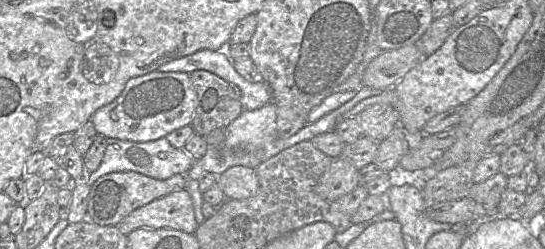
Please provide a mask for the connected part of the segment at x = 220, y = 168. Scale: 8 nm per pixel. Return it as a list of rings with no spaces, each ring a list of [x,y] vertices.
[[[361,86],[351,100],[341,105],[339,108],[327,113],[319,120],[310,124],[306,124],[294,135],[285,139],[276,137],[277,106],[272,101],[255,110],[243,110],[236,119],[234,119],[227,127],[225,127],[225,141],[222,148],[218,149],[215,146],[208,144],[205,155],[198,160],[194,160],[192,167],[185,174],[186,178],[189,181],[198,181],[198,179],[207,172],[214,173],[218,176],[228,168],[235,165],[241,165],[255,169],[259,164],[265,162],[286,148],[289,148],[302,141],[310,141],[310,139],[320,133],[334,130],[336,124],[341,119],[343,119],[345,114],[357,103],[367,97],[377,96],[382,93],[383,90]]]

